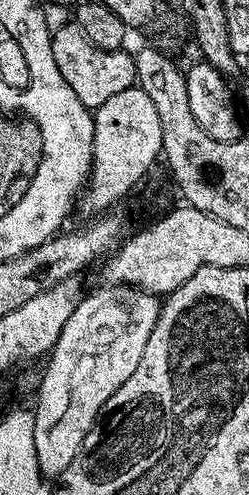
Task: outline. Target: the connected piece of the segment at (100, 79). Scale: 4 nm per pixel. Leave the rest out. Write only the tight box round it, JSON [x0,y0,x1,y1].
[50,21,138,109]

